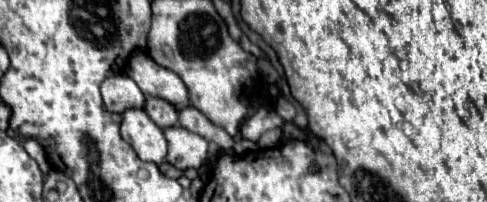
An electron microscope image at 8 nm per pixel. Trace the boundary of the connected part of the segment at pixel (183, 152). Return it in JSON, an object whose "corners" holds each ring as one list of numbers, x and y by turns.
{"corners":[[172,126,164,130,168,140,168,156,166,162,172,166,186,170,186,168,200,168,208,156,208,142,202,136,188,132,182,126]]}

